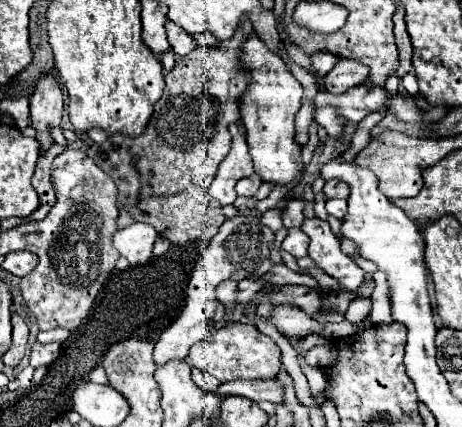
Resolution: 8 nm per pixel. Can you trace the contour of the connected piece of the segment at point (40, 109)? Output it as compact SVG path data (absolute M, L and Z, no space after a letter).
M42 74L30 98L30 120L38 132L36 140L40 140L42 152L48 150L52 144L48 126L60 126L62 114L64 114L64 96L60 88L60 78L54 74Z

